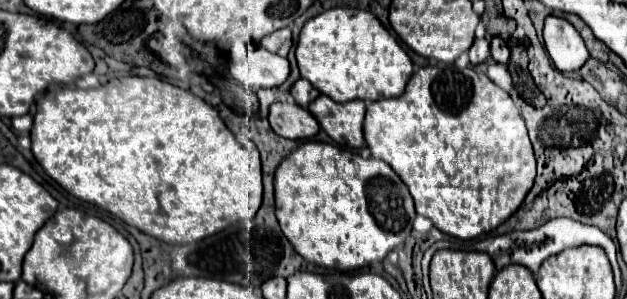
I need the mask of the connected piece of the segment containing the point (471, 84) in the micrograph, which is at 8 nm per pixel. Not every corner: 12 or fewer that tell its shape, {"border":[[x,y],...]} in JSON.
{"border":[[426,66],[364,140],[462,240],[522,204],[536,158],[508,92]]}

